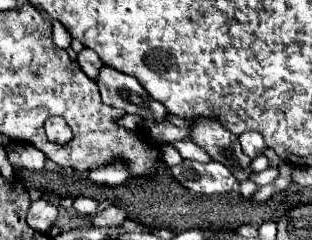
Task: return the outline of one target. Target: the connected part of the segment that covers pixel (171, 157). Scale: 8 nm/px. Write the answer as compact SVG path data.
M171 143L162 144L160 156L168 167L172 167L174 164L180 164L180 162L182 162L182 156L178 156L178 150L174 150L174 146L172 146Z

